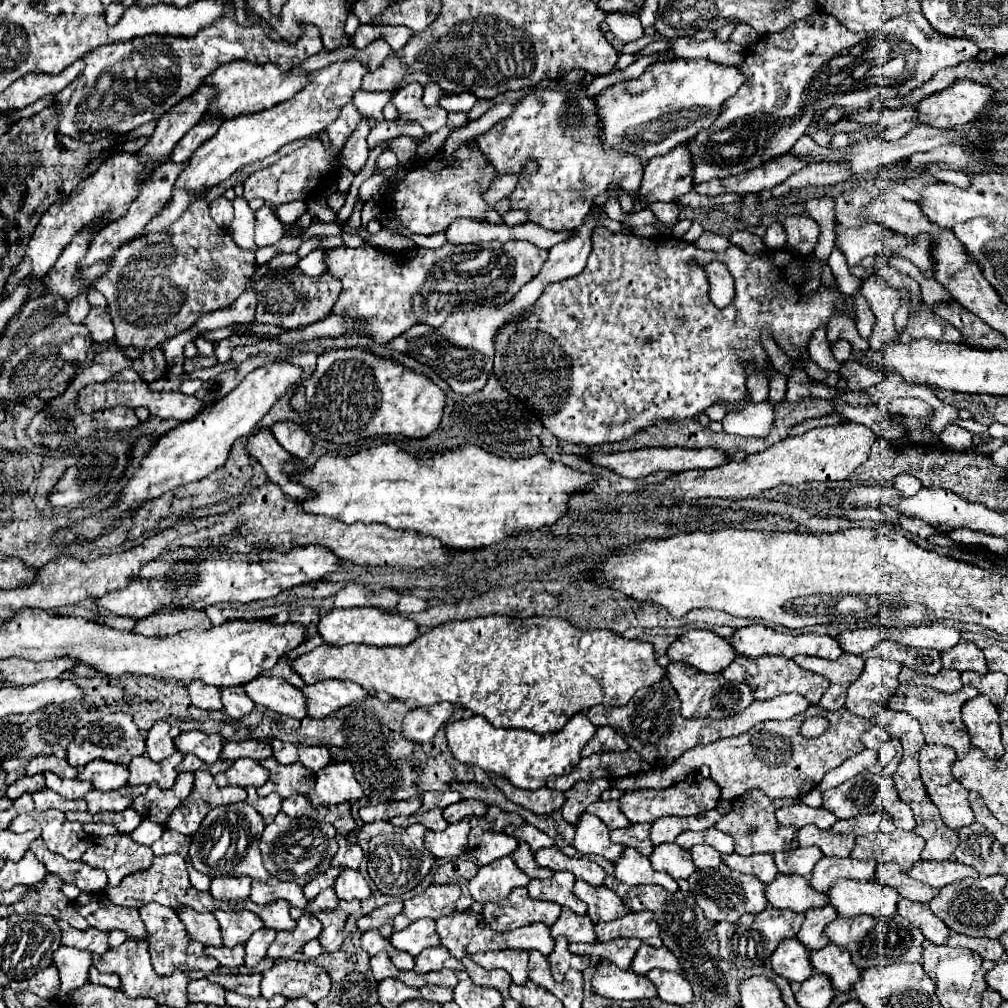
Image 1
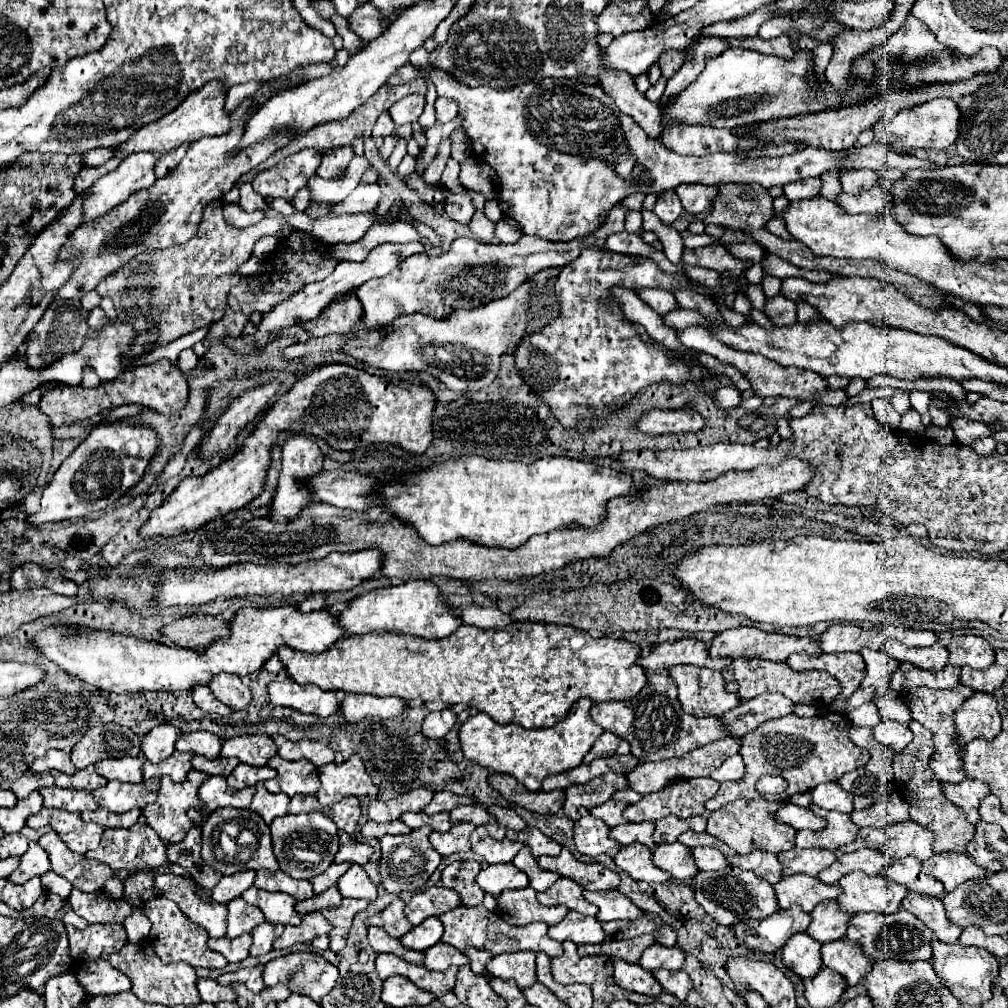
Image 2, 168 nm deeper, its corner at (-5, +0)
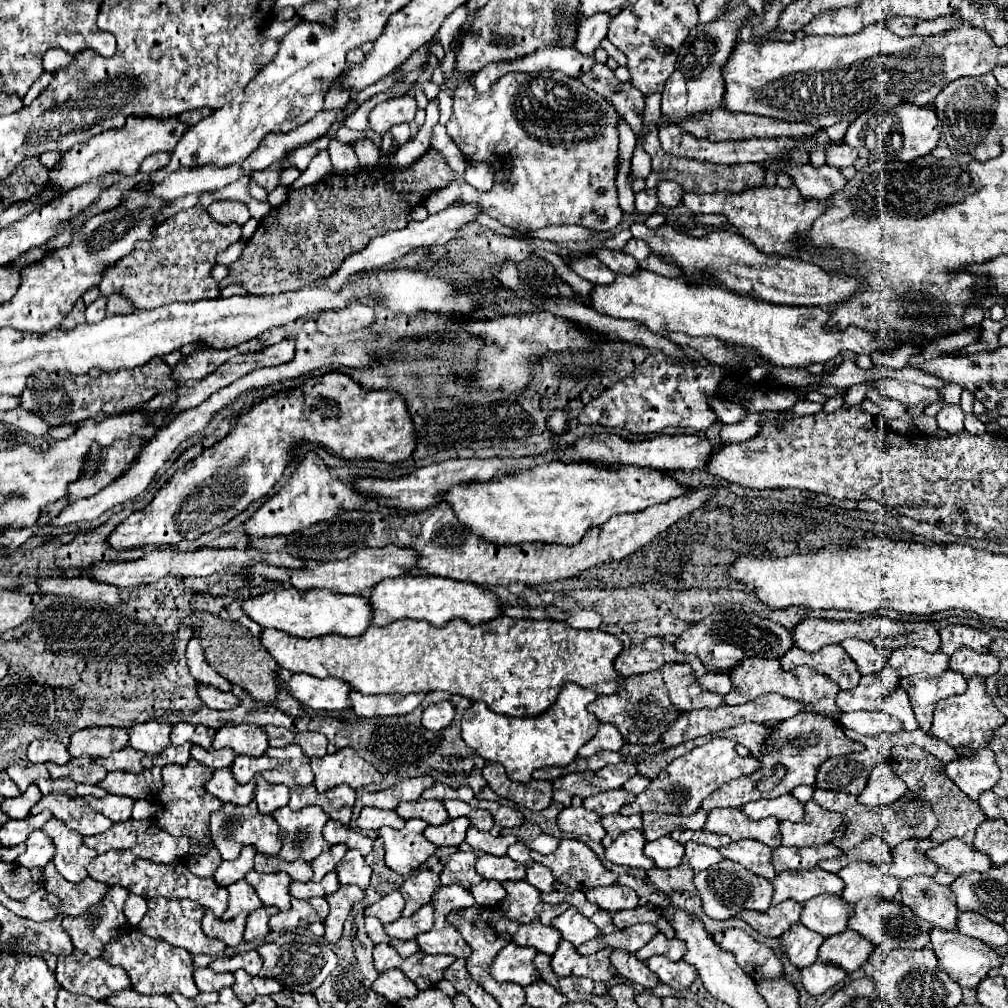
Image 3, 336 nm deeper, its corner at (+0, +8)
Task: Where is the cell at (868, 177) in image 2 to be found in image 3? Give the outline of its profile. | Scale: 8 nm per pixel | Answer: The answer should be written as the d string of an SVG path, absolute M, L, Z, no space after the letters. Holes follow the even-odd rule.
M832 145L832 147L828 149L828 153L826 153L828 165L838 167L838 169L854 165L856 159L858 159L856 149L852 149L852 147L848 147L848 145Z

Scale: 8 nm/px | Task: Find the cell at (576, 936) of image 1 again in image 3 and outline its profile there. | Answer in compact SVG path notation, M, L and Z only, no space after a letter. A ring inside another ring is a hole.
M572 907L566 913L562 913L560 917L556 917L556 921L552 921L552 927L558 929L562 937L570 941L574 947L594 939L600 933L598 927L590 919L586 919L582 913L578 913Z

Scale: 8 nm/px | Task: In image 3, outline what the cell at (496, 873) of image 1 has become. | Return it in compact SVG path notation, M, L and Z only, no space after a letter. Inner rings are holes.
M482 855L476 861L476 871L484 879L496 879L500 883L510 881L510 879L524 879L526 877L526 867L512 861L510 857L496 857L496 855Z

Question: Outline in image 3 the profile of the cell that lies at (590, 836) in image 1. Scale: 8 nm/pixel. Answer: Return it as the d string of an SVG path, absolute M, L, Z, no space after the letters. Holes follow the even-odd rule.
M572 797L572 805L558 813L558 829L576 837L586 835L592 841L602 841L602 837L606 835L604 827L600 825L600 817L584 809L580 797Z

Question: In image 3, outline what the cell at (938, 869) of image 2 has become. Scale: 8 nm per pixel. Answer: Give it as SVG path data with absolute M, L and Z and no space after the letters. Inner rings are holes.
M950 839L932 847L928 857L938 867L934 879L940 885L952 885L962 873L988 871L992 867L992 861L984 851L978 851L962 839Z

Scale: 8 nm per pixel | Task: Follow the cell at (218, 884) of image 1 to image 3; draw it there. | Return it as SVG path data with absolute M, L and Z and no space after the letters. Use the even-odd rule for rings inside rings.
M246 845L236 859L220 861L220 865L214 873L214 879L218 881L218 885L226 887L226 885L232 885L232 883L244 879L244 875L254 869L254 855L256 855L256 847Z

